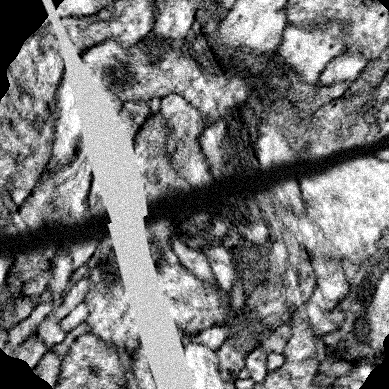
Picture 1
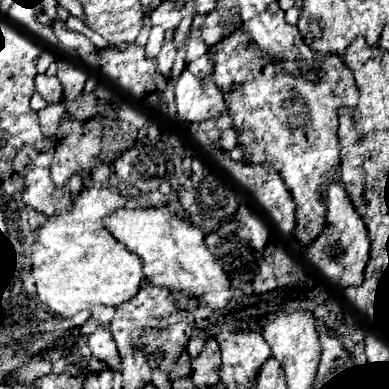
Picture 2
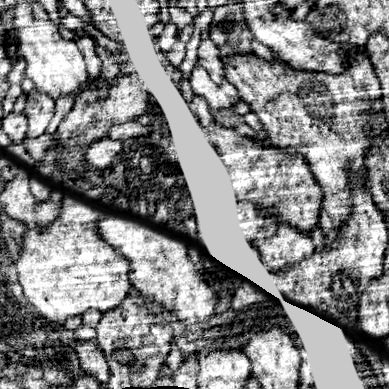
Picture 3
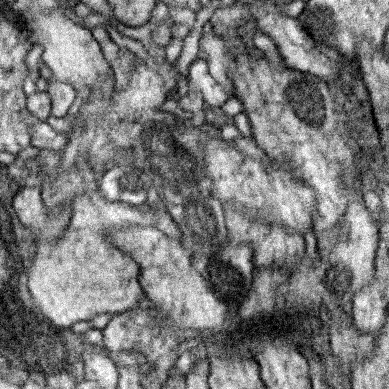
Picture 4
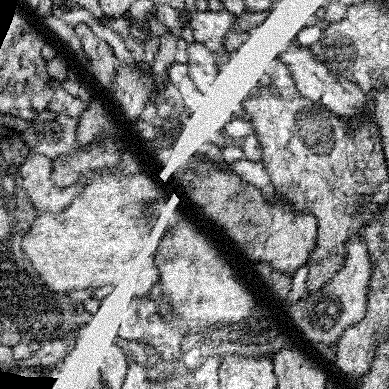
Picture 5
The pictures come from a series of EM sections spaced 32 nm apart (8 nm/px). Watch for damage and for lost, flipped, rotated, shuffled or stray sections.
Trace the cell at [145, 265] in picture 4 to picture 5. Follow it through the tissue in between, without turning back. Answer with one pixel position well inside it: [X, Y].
[200, 282]

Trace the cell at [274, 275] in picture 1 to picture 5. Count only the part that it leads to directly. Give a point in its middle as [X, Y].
[105, 241]

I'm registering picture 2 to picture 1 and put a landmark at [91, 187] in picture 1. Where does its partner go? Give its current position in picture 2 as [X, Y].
[283, 181]

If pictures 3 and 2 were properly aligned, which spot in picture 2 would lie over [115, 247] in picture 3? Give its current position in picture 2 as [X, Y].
[130, 246]

